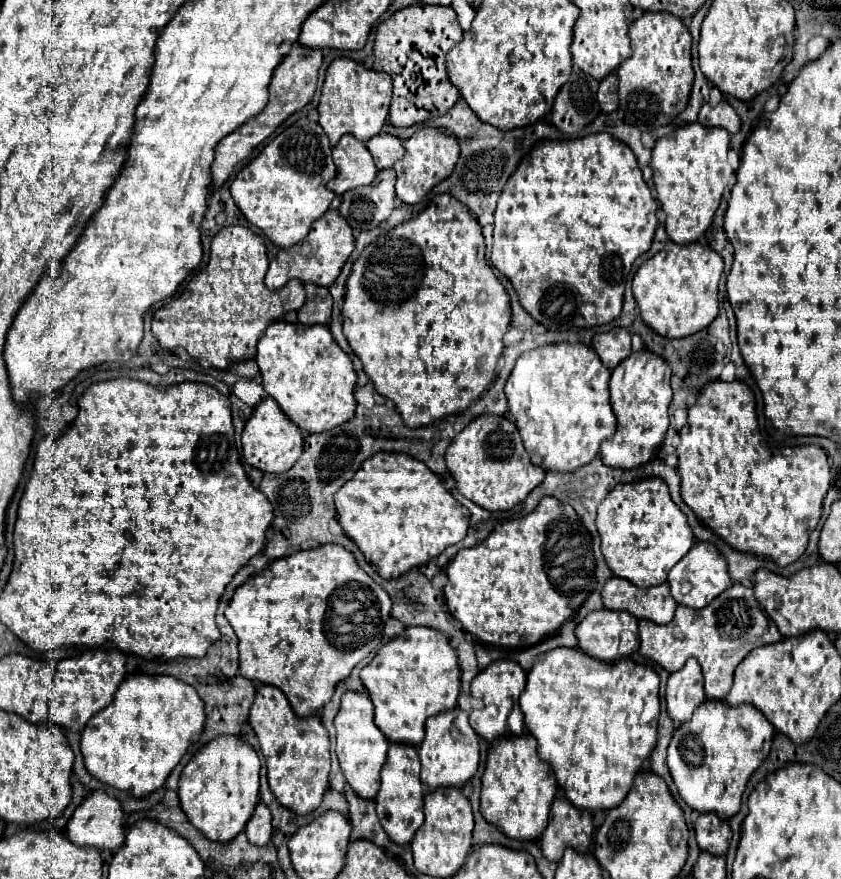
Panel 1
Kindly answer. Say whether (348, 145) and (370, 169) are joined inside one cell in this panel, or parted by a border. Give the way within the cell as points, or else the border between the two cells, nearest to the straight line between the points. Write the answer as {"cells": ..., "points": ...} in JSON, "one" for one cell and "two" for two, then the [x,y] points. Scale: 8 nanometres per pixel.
{"cells":"one","points":[[359,155]]}

